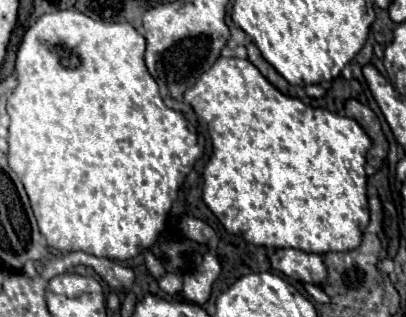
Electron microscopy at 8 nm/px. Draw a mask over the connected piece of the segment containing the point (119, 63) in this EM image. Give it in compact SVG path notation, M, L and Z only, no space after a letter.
M58 10L50 12L38 18L38 22L26 30L22 44L18 48L18 58L16 58L16 72L18 72L18 86L8 98L8 116L10 116L10 130L8 130L8 162L10 168L20 176L30 204L32 212L36 216L38 228L42 236L46 238L48 246L60 252L86 252L98 258L108 258L108 260L128 260L138 256L142 250L150 250L154 242L158 240L160 232L164 232L164 224L168 220L168 212L172 208L172 202L178 196L180 186L184 184L184 178L192 170L194 162L204 153L204 146L200 144L200 136L192 132L188 126L188 120L170 108L164 106L158 84L150 76L144 64L144 36L140 36L132 24L128 22L100 22L92 20L86 14L78 10Z

